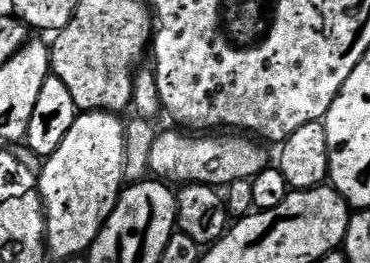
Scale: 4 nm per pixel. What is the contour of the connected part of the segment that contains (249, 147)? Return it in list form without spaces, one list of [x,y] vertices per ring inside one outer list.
[[[178,129],[167,130],[151,142],[147,162],[156,179],[167,184],[205,184],[216,188],[231,186],[234,182],[250,183],[261,171],[272,165],[268,147],[262,141],[239,132],[219,132],[214,136],[196,136]]]

